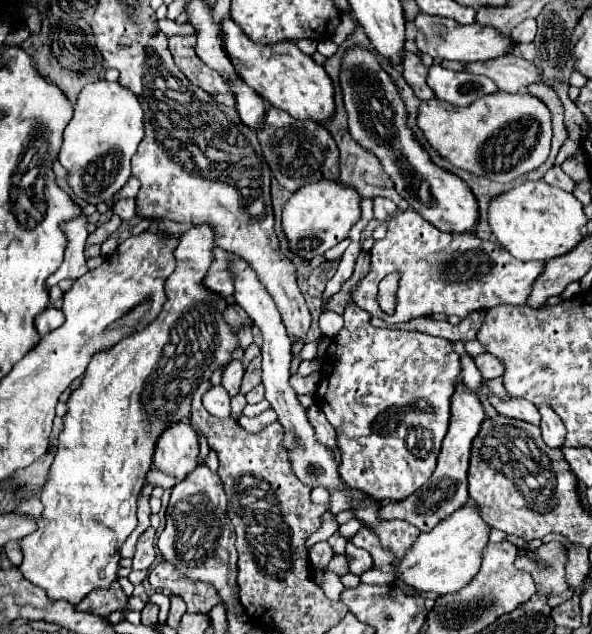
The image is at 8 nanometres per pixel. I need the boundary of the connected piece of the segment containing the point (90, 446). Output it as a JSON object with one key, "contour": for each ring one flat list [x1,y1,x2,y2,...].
{"contour":[[198,225,198,227,192,227,188,229,182,237,180,237,180,243,178,247,174,249,174,257,176,257,176,269,174,273,166,279,166,295,168,295,168,301,164,303,164,309,162,313,158,315,158,319,150,325,146,325,142,331,122,339,122,343,116,343,112,349,108,351,100,351,98,355,92,357,88,369,86,369,86,375,82,379,82,385,80,389,76,389,68,401,68,415,64,417,64,431,60,433,58,437,58,451,56,451,56,457,54,457,54,463,50,467,50,475,46,479,46,487,42,487,42,493,40,493,40,499,44,503,44,511,42,511,42,517,38,521,38,529,24,537,20,541,20,551,24,555,22,563,20,563,20,573,26,581,30,581,32,585,36,587,42,587,48,595,50,601,60,601,60,599,66,599,68,603,72,605,78,605,90,591,94,589,102,589,102,585,112,585,112,581,116,581,116,571,118,571,118,561,120,561,120,553,118,553,118,545,122,545,128,535,136,529,136,497,146,481,146,473,152,465,152,457,154,457,154,447,156,447,156,439,160,437,160,433,170,425,170,423,176,423,176,421,186,421,190,417,190,401,192,401,192,395,196,391,196,387,210,379,210,375,214,373,214,369,218,369,220,365,228,363,232,359,232,353,234,349,238,347,238,335,230,329,230,325,222,319,222,313,224,309,228,307,228,301,212,291,208,291,204,285,202,285,202,277,206,275,210,263,212,263,212,245,214,245,214,231,206,225]]}

